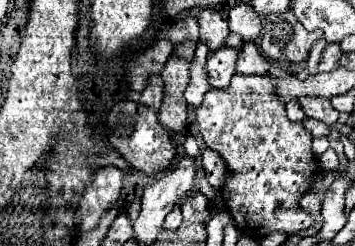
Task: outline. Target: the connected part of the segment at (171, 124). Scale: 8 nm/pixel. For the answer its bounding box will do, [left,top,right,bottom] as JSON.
[158,56,190,134]

